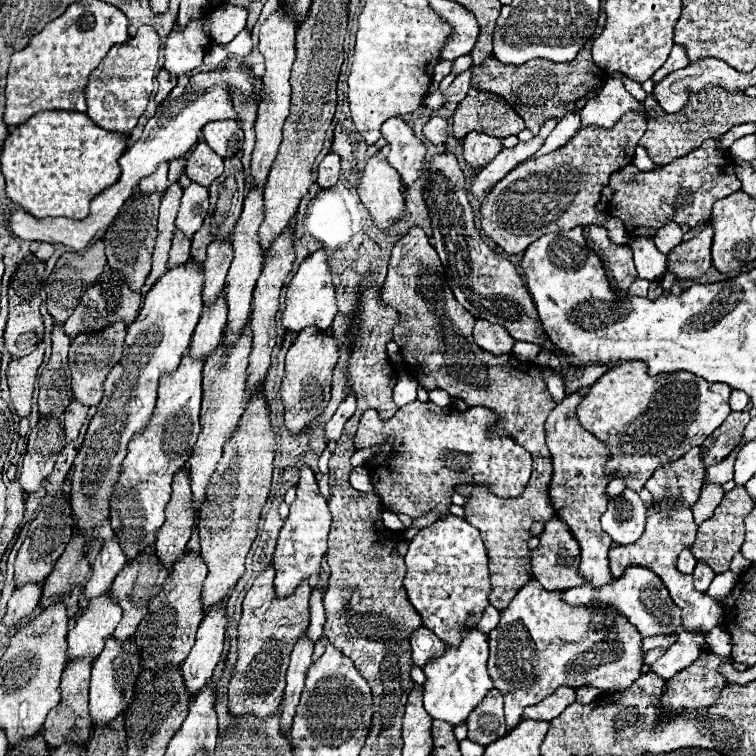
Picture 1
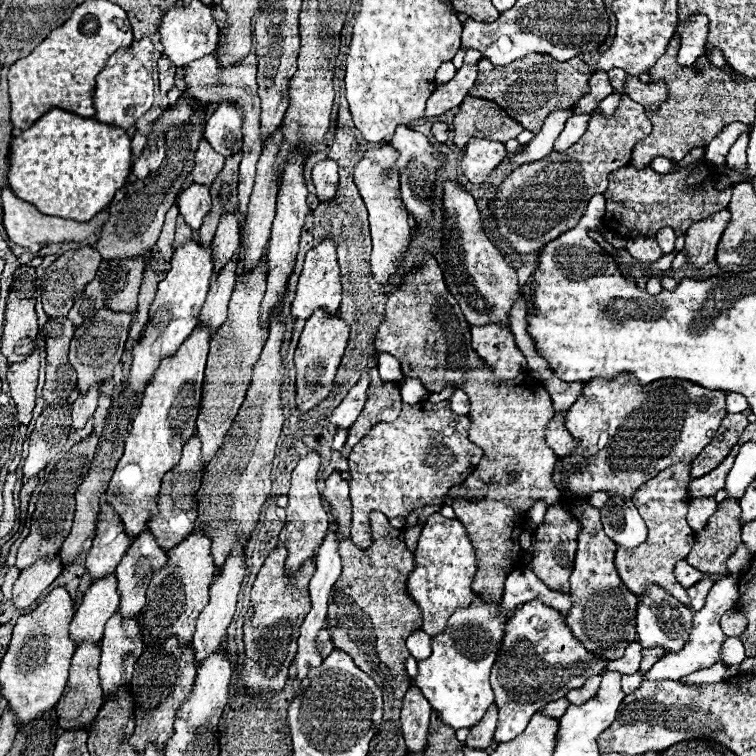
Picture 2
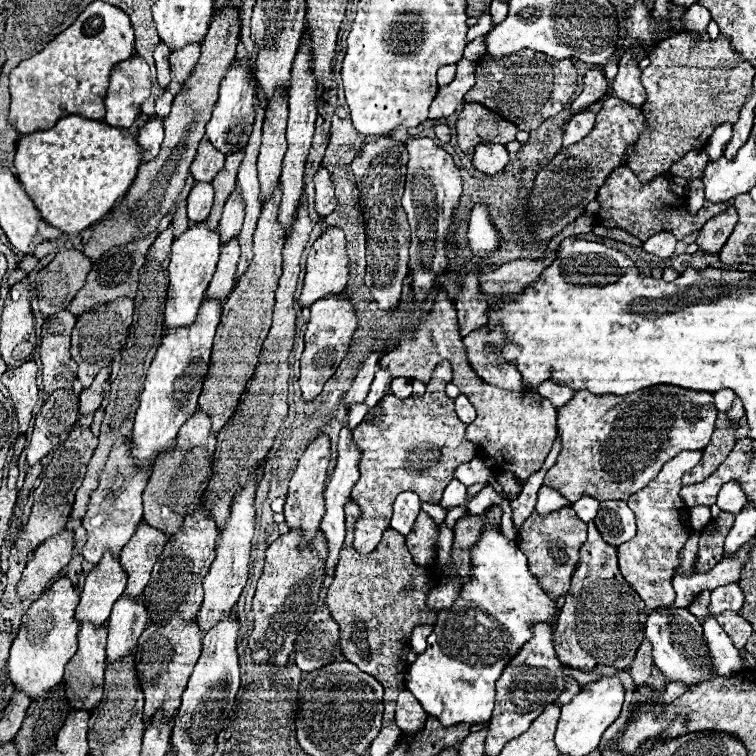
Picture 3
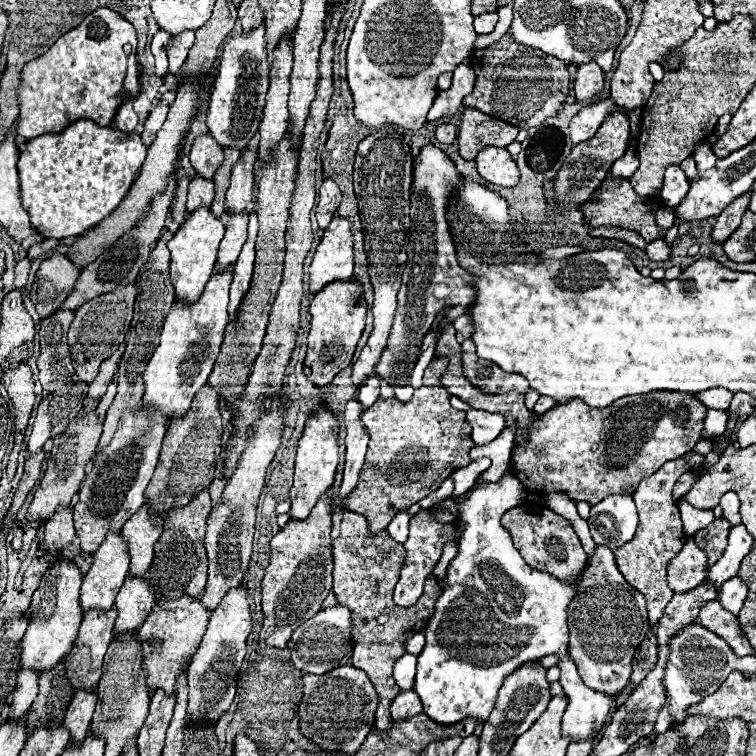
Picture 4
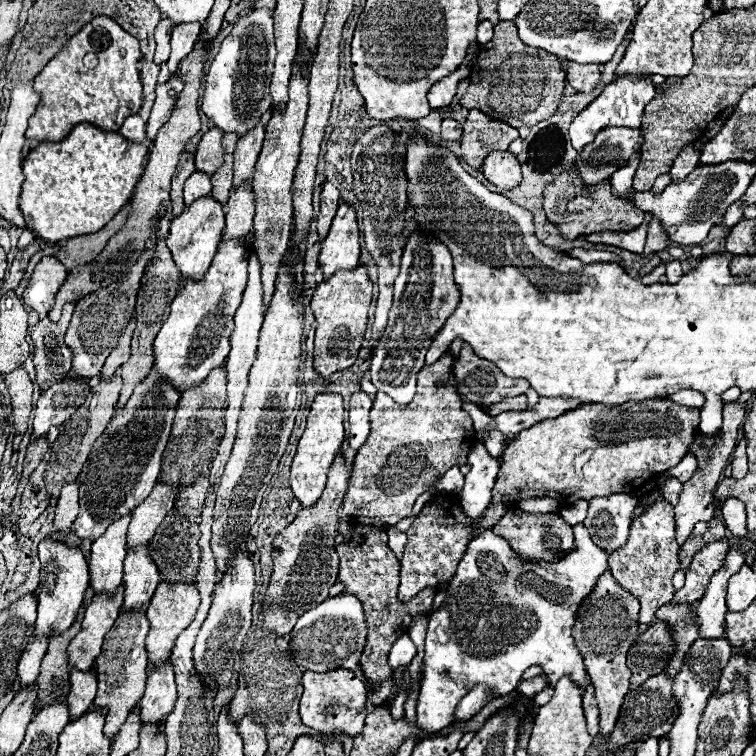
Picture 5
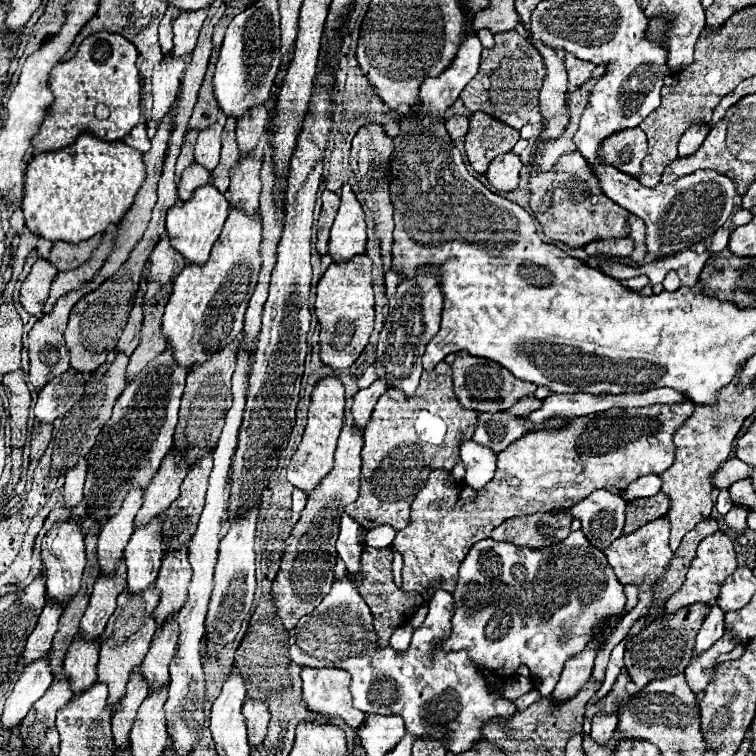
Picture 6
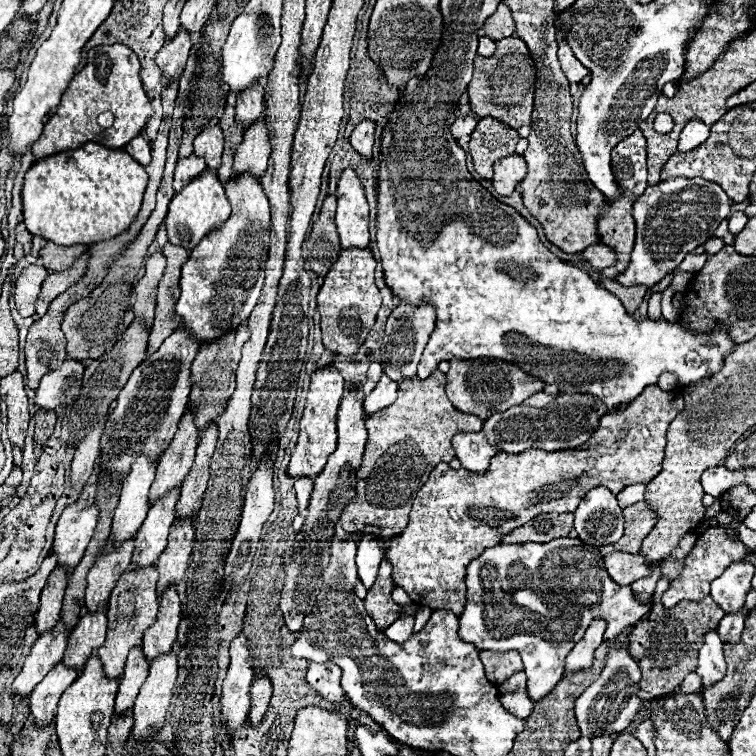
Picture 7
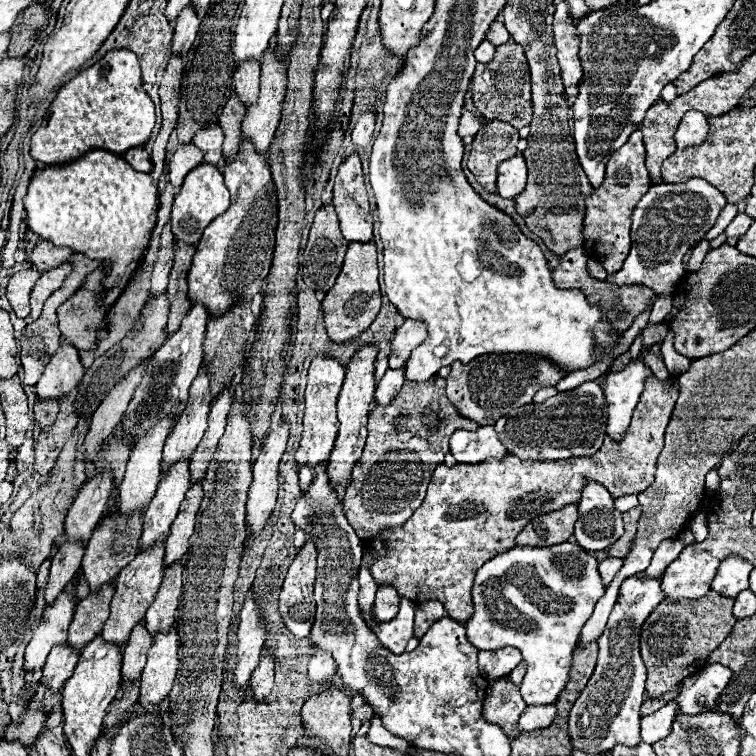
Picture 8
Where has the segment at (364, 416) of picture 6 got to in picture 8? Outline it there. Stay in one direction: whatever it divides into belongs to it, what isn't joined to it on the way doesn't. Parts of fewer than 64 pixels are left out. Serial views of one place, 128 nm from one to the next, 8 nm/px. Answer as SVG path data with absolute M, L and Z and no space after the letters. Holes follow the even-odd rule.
M400 368L400 370L386 370L384 378L376 386L376 404L380 404L380 406L390 404L392 398L400 392L404 380L406 380L404 378L404 368Z

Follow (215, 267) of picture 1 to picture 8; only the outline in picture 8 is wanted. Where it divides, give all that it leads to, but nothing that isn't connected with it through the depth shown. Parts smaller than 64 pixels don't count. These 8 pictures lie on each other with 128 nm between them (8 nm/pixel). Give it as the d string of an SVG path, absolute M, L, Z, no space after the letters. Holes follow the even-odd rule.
M246 60L240 64L234 72L234 90L242 104L250 106L258 100L260 90L260 62L258 60Z

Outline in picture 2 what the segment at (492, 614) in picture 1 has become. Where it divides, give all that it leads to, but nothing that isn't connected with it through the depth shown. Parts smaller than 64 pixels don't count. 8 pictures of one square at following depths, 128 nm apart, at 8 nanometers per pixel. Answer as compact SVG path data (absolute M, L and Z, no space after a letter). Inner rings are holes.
M514 570L506 578L504 586L504 598L502 598L502 608L510 612L518 604L526 604L528 600L540 600L542 604L548 604L562 614L566 614L572 606L570 594L560 594L548 590L530 570Z

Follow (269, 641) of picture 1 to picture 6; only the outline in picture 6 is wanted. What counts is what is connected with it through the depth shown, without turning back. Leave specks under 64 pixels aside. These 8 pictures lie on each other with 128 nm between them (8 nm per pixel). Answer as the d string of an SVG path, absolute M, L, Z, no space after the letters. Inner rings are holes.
M344 422L338 448L334 454L334 468L330 474L320 480L312 494L308 494L308 504L302 510L298 524L294 526L292 534L286 538L284 558L278 570L278 576L272 584L272 596L278 608L278 616L282 618L284 626L292 630L302 616L312 612L324 594L328 594L332 580L334 580L334 566L336 566L336 538L340 528L340 516L344 508L358 498L358 480L360 480L360 450L364 438L362 430L354 426L354 422Z

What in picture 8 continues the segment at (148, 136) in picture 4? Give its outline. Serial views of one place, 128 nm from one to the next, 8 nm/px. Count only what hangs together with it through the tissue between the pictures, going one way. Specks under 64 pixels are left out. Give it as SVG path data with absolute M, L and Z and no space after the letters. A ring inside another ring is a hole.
M186 6L180 16L176 18L176 28L174 28L174 38L172 38L172 54L186 54L190 46L194 44L194 38L198 34L200 18L192 6Z

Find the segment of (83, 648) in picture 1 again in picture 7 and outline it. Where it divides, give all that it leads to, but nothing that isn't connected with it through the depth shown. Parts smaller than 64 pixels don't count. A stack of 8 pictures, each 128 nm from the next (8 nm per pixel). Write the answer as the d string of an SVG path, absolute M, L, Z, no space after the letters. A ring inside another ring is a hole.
M138 456L132 462L132 468L126 480L122 482L120 502L114 512L112 536L110 536L114 544L124 542L138 532L150 508L148 492L154 482L154 474L156 474L156 460L150 460L148 456Z

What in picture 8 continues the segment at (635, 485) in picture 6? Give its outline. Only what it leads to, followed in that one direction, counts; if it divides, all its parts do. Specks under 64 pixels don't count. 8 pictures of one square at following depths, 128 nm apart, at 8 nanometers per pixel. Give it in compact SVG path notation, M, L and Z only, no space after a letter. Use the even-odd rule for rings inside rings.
M637 494L624 495L616 498L616 500L614 500L614 506L616 506L616 510L620 510L620 512L628 512L630 508L636 508L636 506L638 506Z

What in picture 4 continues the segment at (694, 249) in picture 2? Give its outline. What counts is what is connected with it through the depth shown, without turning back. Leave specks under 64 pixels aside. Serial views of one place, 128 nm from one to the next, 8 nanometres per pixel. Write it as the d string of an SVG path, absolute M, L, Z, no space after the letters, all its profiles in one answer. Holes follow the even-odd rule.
M748 190L748 194L744 194L744 196L740 196L740 200L732 200L732 204L728 204L728 208L724 208L724 212L716 218L716 226L712 228L712 240L722 244L740 226L740 220L750 204L750 196L752 196L752 190Z

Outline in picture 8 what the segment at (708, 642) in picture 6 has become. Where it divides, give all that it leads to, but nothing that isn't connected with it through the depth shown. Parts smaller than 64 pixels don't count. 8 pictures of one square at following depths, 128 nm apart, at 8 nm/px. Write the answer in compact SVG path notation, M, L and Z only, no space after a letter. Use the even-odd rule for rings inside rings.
M712 664L704 668L698 680L690 688L680 690L676 698L678 712L684 712L688 716L700 712L714 712L716 702L720 702L720 696L728 686L730 678L732 678L732 670L724 668L722 664Z

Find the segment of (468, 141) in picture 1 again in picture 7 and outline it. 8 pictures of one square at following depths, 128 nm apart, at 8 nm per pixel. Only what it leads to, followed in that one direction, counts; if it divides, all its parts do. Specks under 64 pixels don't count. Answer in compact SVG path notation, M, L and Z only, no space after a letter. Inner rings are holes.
M518 154L494 162L492 184L500 196L510 196L526 176L526 160Z

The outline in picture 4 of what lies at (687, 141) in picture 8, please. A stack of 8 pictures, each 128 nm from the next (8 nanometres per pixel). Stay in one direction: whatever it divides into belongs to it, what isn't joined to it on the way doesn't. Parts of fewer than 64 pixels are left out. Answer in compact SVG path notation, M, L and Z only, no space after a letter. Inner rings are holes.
M676 164L666 170L666 178L660 188L660 198L666 206L676 208L682 202L682 196L686 196L688 188L690 188L690 182L688 182L684 170L680 168L680 164Z

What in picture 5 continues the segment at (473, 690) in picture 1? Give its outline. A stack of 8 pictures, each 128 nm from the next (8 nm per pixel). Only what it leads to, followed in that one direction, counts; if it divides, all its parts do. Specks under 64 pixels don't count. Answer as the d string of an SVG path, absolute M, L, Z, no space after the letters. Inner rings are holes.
M478 442L472 446L472 452L468 454L468 464L470 472L466 474L464 490L460 492L460 504L472 520L478 520L492 502L492 486L500 462L498 458L488 454L484 444ZM576 524L576 526L574 526L574 548L572 548L572 552L568 552L564 558L560 558L560 560L556 560L556 562L534 560L534 564L530 564L528 560L522 560L522 558L508 546L508 542L506 542L504 538L494 536L492 530L486 530L486 532L480 532L478 536L474 536L472 542L468 544L468 550L466 550L464 558L460 560L460 564L458 564L458 568L456 568L454 578L448 582L444 606L440 608L440 612L430 614L428 632L426 632L426 648L424 648L426 654L424 654L424 666L422 666L424 678L422 678L422 684L420 684L420 696L418 696L418 706L416 706L416 724L418 724L418 728L420 728L424 734L432 734L432 732L438 732L438 730L446 728L446 726L450 724L450 720L452 720L452 712L454 712L454 708L458 706L458 702L460 702L476 684L480 684L480 682L484 682L484 684L488 684L490 688L494 688L494 690L498 692L498 696L514 692L516 686L518 686L520 680L522 680L524 670L528 670L532 664L544 668L544 674L548 676L548 684L550 684L550 686L556 686L556 682L558 682L562 676L570 674L572 680L576 680L582 688L586 688L586 676L584 676L584 668L582 668L582 656L580 656L580 650L574 646L572 628L574 628L576 612L578 612L580 604L582 604L584 598L596 588L596 580L608 570L606 558L608 558L608 554L606 554L602 548L598 548L598 546L590 540L590 536L588 536L588 532L586 532L586 528L584 528L582 524Z

